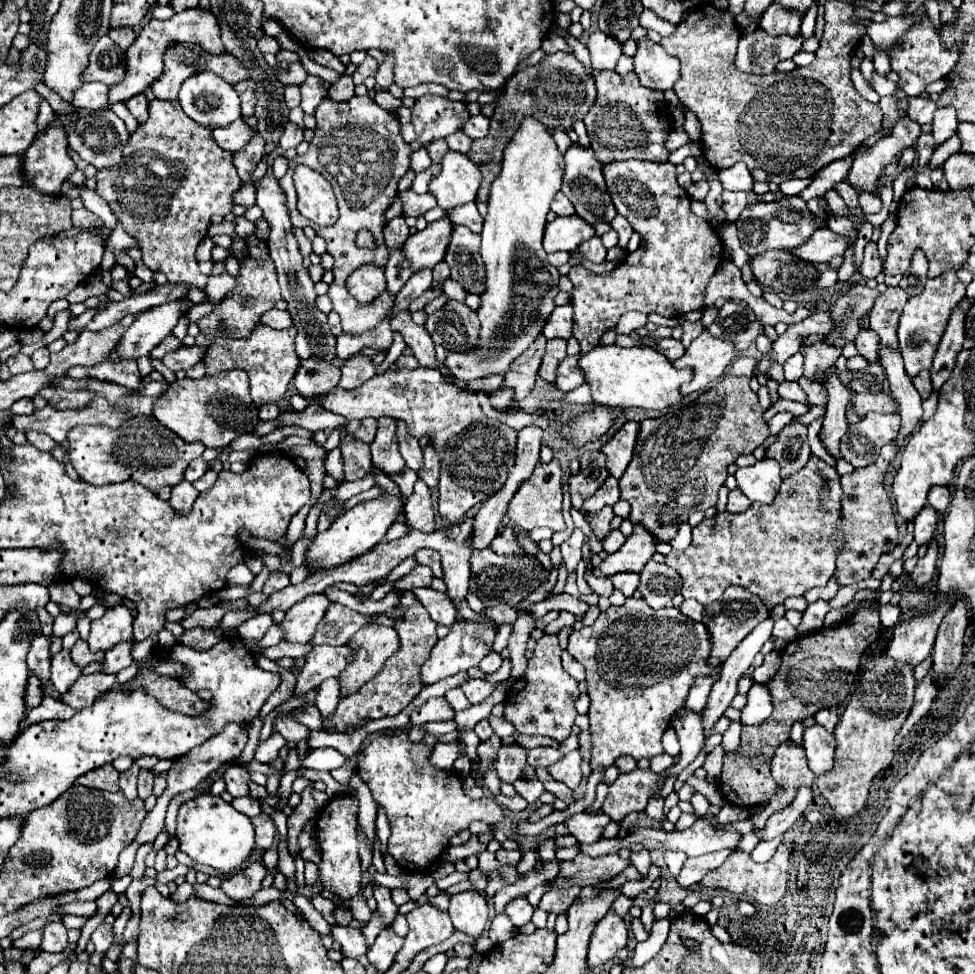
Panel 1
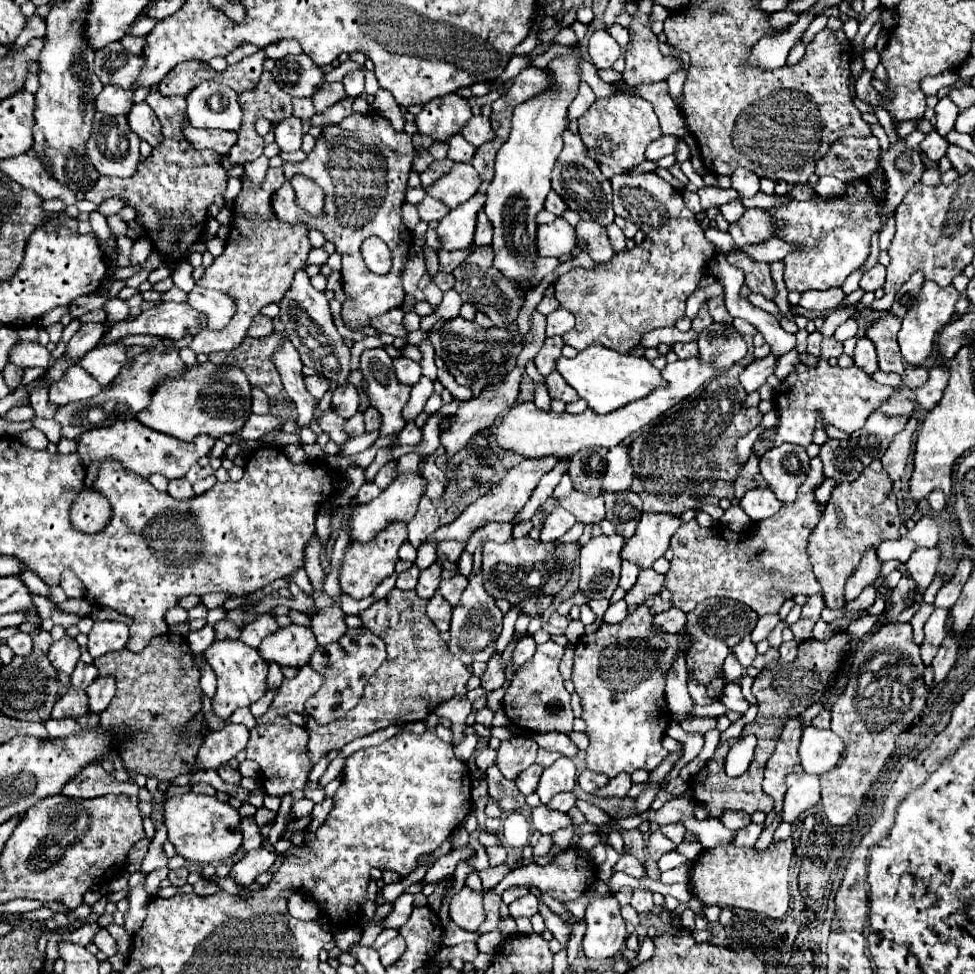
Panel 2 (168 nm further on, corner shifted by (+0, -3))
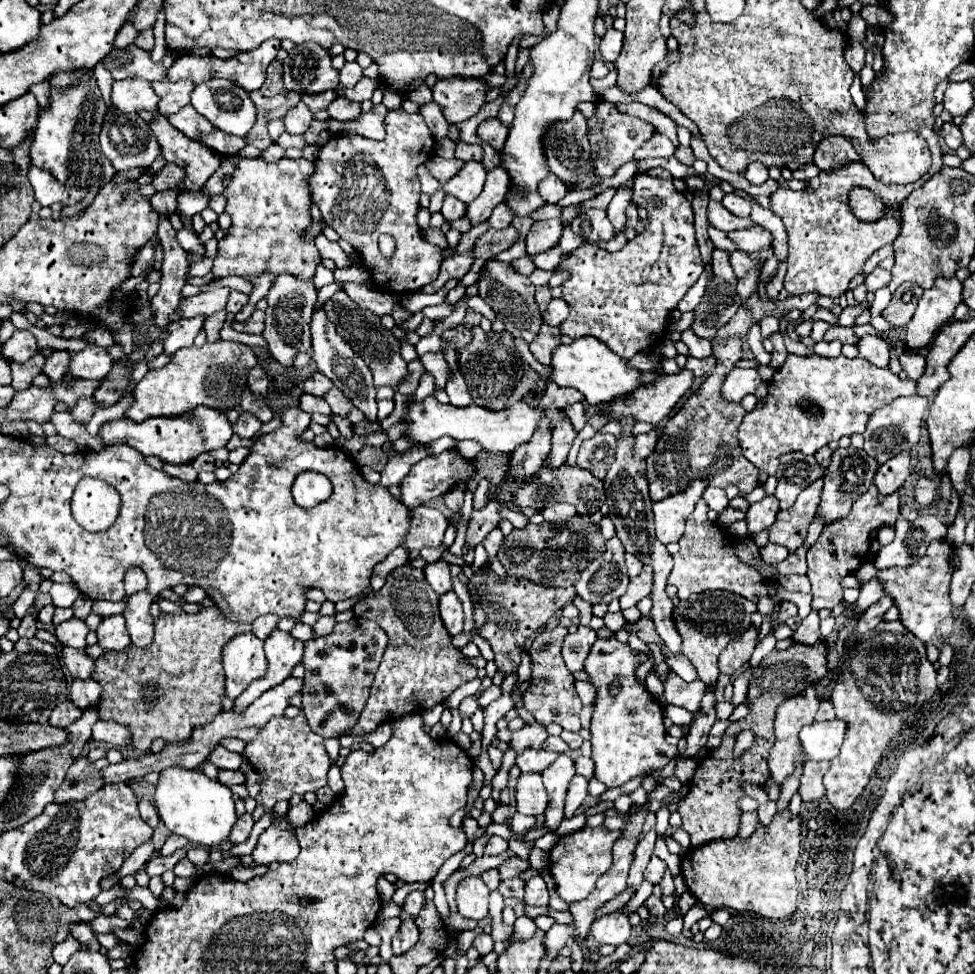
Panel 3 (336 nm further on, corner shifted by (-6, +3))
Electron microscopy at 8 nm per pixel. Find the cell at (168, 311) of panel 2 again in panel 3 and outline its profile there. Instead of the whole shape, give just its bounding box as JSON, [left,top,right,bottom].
[181,287,231,317]

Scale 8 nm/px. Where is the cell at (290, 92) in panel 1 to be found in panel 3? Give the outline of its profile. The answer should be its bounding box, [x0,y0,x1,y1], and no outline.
[301,89,337,113]

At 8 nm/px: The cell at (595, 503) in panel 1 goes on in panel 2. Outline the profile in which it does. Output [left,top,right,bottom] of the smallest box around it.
[601,443,633,495]

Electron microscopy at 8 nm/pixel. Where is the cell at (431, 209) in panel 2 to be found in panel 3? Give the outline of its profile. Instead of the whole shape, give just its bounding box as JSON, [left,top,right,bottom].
[441,195,467,221]

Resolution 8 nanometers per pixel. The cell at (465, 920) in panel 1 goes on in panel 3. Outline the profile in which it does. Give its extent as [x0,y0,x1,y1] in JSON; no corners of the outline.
[457,877,489,921]

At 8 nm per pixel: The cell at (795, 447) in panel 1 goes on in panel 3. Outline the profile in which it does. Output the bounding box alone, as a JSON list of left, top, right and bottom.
[775,453,825,509]

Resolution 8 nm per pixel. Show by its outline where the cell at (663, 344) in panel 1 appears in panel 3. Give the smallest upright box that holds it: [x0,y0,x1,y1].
[681,329,711,359]

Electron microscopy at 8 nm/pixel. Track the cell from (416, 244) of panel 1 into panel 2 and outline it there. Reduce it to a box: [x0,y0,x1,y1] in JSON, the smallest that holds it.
[437,195,485,251]

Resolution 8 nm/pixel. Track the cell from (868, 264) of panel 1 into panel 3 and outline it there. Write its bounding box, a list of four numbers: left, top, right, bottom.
[865,267,891,291]

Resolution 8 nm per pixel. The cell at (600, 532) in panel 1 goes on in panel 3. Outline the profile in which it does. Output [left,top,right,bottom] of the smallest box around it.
[513,461,605,515]

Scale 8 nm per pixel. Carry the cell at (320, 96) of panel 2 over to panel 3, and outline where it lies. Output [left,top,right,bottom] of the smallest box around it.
[337,77,381,101]

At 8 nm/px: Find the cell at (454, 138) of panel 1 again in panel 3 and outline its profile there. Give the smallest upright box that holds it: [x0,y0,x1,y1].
[455,141,483,161]

